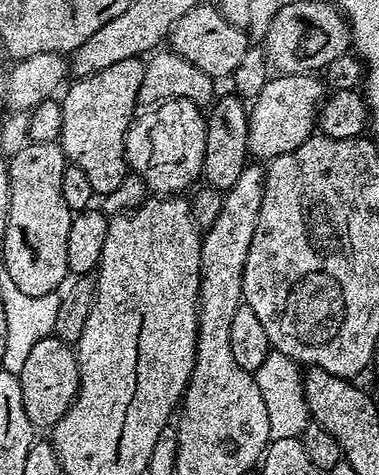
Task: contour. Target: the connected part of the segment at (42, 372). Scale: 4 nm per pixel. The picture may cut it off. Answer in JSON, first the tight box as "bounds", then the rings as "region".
{"bounds":[19,334,80,429],"region":[[[55,334],[42,338],[34,346],[34,350],[31,351],[30,355],[27,356],[27,361],[23,364],[19,378],[22,386],[22,406],[26,406],[26,418],[30,418],[33,429],[52,429],[62,418],[62,414],[66,414],[66,410],[70,410],[70,406],[76,400],[76,391],[80,389],[80,371],[78,370],[73,345],[65,344]]]}

